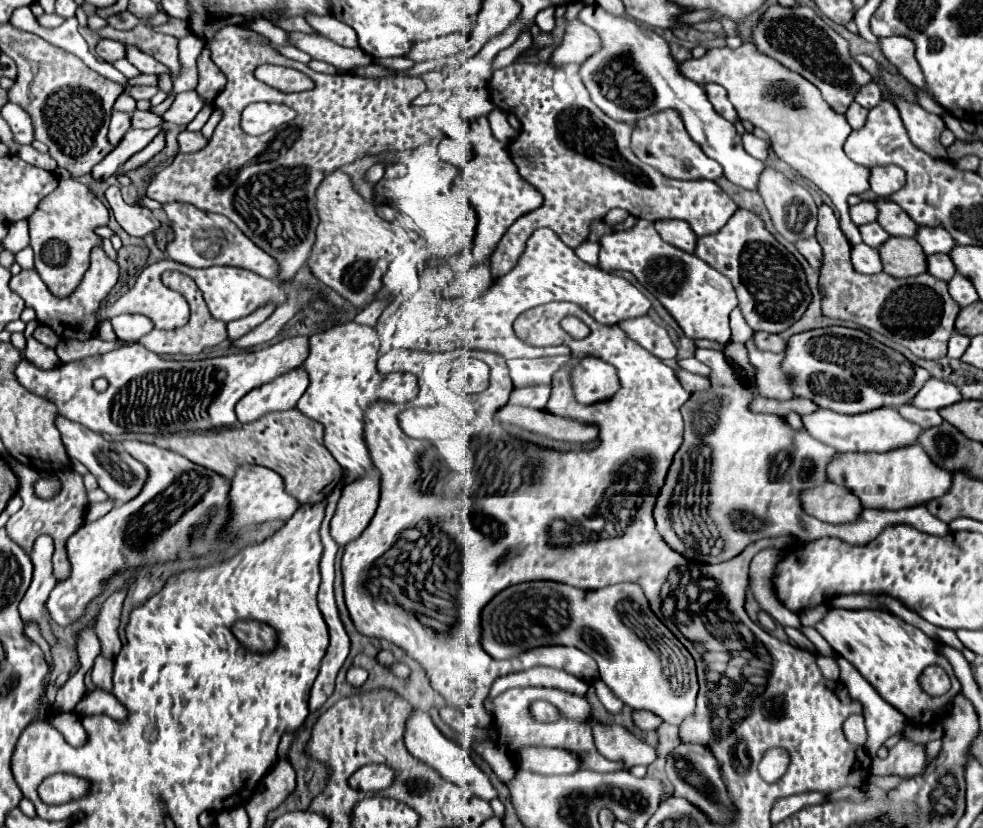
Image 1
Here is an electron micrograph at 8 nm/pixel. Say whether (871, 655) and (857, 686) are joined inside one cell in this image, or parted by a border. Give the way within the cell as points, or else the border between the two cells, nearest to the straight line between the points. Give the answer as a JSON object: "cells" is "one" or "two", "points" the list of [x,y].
{"cells":"two","points":[[835,656],[845,658],[848,662],[851,662],[862,673],[863,678],[880,694],[881,698],[896,708],[898,712],[901,712],[908,722]]}

